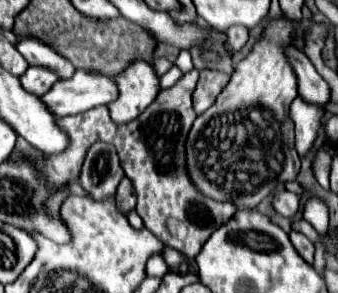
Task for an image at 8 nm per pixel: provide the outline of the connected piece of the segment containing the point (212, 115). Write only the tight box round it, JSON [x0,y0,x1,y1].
[186,20,300,210]

